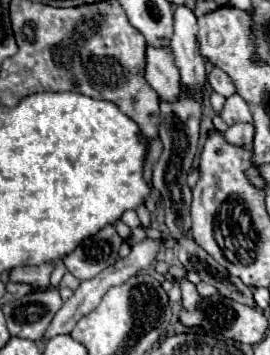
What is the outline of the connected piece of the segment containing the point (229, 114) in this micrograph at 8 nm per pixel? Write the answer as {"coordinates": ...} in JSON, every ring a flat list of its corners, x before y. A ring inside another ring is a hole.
{"coordinates":[[234,94,232,98,226,98,226,104,224,104,224,110,220,112,220,116,224,118,224,122,226,122,228,126,238,124,238,122,248,122,248,124,252,124,250,108,248,108,248,104,246,104,238,94]]}

